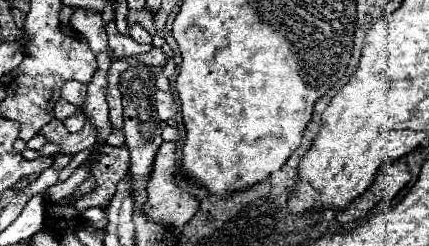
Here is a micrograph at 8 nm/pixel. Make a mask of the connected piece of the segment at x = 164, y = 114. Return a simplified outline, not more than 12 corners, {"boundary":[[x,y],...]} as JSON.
{"boundary":[[156,90],[156,112],[161,121],[176,117],[170,93]]}

